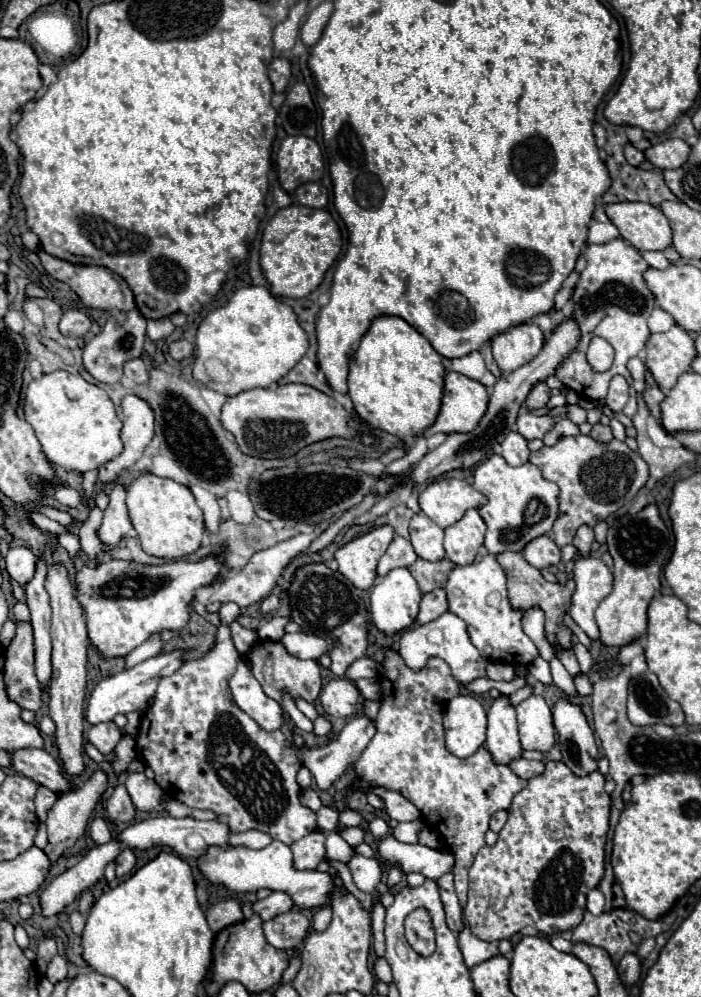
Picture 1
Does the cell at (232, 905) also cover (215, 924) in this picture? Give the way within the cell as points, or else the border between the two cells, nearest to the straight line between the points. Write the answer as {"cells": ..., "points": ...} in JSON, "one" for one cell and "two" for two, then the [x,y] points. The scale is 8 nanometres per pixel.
{"cells":"one","points":[[226,916]]}

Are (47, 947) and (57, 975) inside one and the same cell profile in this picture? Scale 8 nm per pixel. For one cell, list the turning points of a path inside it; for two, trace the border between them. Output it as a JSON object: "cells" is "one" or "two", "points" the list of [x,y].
{"cells":"two","points":[[43,973],[46,971],[46,968],[48,967],[50,960],[59,951]]}

